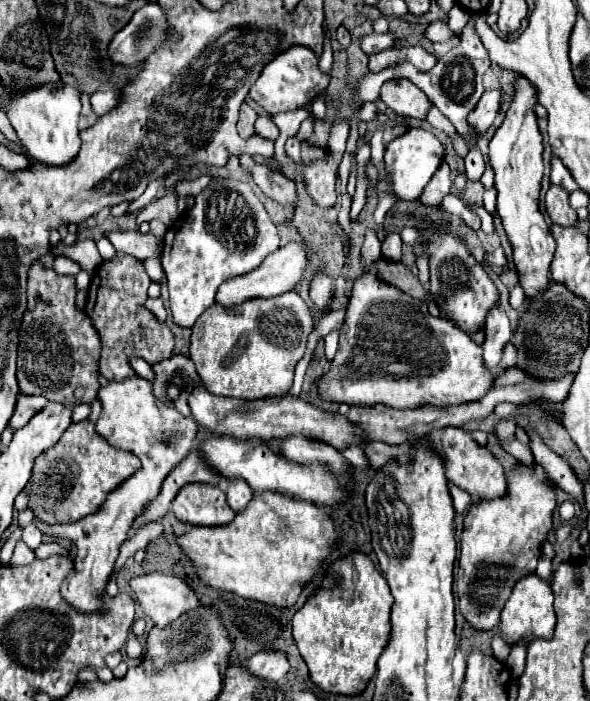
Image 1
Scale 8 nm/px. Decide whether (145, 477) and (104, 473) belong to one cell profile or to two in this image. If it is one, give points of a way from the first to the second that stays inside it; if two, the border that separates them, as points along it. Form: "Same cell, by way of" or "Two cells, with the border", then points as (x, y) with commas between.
Two cells, with the border (105, 501), (107, 495), (113, 489), (116, 489), (125, 479), (134, 475), (135, 471), (141, 468), (139, 458), (131, 450), (115, 447)

